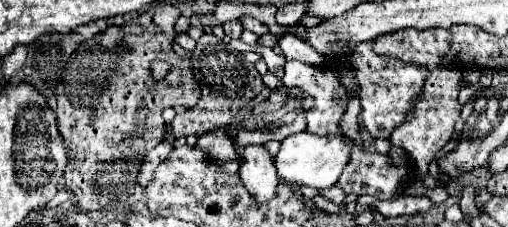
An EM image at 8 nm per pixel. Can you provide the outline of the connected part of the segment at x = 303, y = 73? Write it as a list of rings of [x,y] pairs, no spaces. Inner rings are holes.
[[[298,60],[286,62],[286,86],[300,87],[304,89],[312,99],[314,105],[310,107],[310,111],[306,113],[306,131],[314,133],[314,135],[330,135],[330,133],[338,133],[342,135],[340,129],[340,121],[346,113],[346,105],[348,105],[348,93],[342,87],[342,83],[338,81],[338,77],[326,69],[326,67],[312,67],[306,63],[300,63]]]

